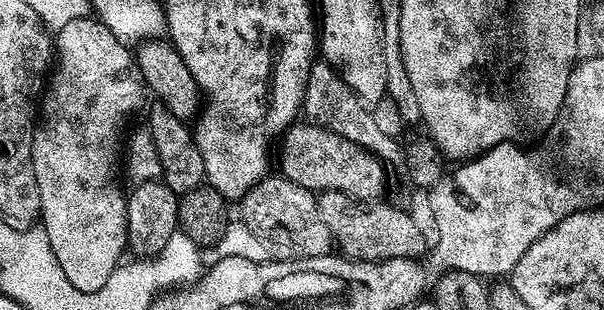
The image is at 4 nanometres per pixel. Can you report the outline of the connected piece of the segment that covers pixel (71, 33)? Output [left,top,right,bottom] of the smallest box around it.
[29,16,144,294]

